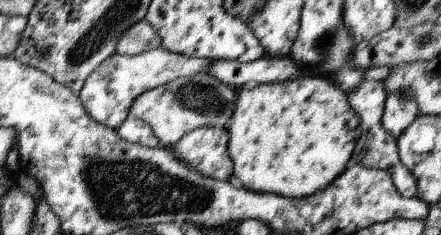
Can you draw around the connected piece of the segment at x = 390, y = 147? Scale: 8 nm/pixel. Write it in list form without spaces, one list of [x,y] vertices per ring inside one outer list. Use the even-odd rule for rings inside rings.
[[[365,81],[355,91],[347,94],[349,105],[360,119],[360,136],[353,150],[349,166],[355,164],[367,167],[387,169],[392,177],[396,190],[401,197],[412,198],[418,195],[417,180],[415,176],[401,163],[399,149],[396,146],[396,137],[385,131],[382,126],[384,105],[388,96],[383,81]]]

